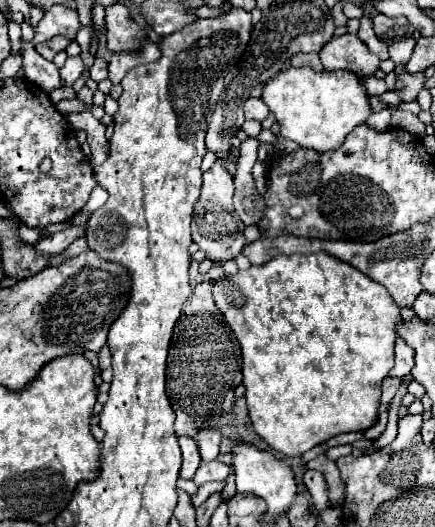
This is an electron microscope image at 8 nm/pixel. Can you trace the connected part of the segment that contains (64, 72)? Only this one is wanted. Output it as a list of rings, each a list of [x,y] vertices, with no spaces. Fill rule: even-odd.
[[[69,57],[67,59],[67,63],[61,67],[61,81],[63,81],[63,85],[73,85],[79,77],[81,77],[81,73],[83,73],[83,61],[81,61],[81,57]]]

